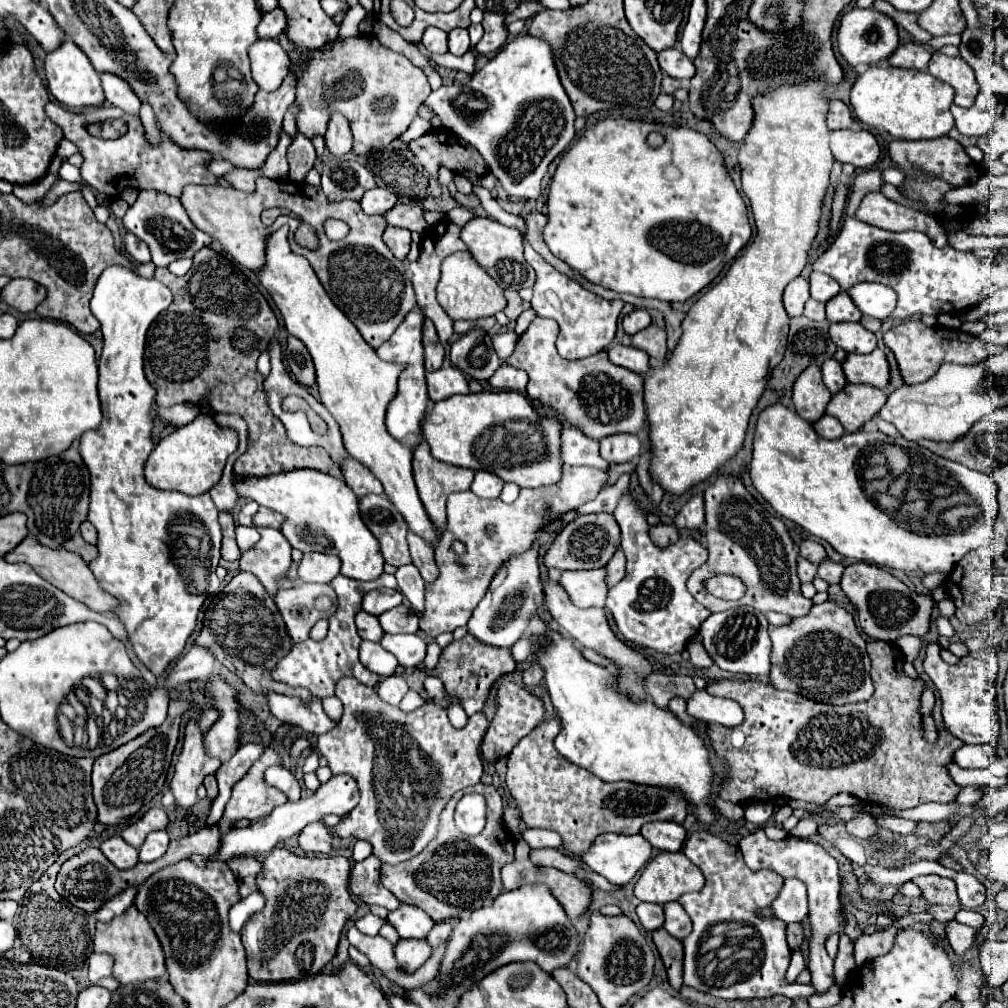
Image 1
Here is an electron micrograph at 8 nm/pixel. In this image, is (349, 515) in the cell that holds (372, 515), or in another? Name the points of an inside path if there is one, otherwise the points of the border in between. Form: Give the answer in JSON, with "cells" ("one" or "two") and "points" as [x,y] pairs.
{"cells":"two","points":[[361,499],[359,509],[362,520],[368,527],[368,530],[378,539],[385,563]]}

